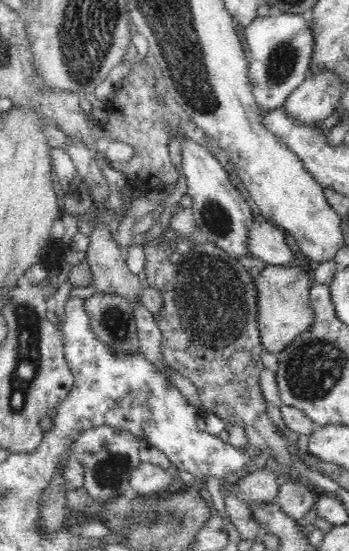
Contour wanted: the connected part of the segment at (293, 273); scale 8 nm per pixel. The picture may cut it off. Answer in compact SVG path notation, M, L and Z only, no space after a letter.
M265 264L257 279L258 324L263 348L271 353L283 351L295 337L309 331L315 323L316 311L310 303L309 291L314 275L298 266Z

